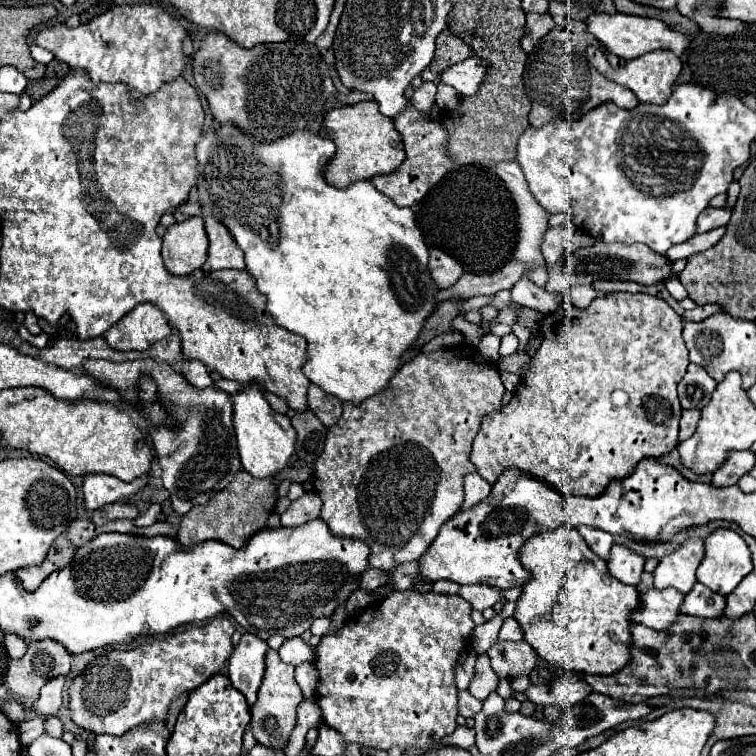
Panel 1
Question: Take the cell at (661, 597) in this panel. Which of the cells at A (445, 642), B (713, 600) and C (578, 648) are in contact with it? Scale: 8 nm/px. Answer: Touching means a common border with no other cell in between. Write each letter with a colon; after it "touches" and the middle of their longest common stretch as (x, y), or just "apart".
A: apart
B: touches (682, 603)
C: touches (636, 609)

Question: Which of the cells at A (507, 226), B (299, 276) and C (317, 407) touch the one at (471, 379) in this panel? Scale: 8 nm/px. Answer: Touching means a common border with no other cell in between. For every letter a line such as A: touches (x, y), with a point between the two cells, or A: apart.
A: apart
B: touches (373, 394)
C: touches (338, 417)

